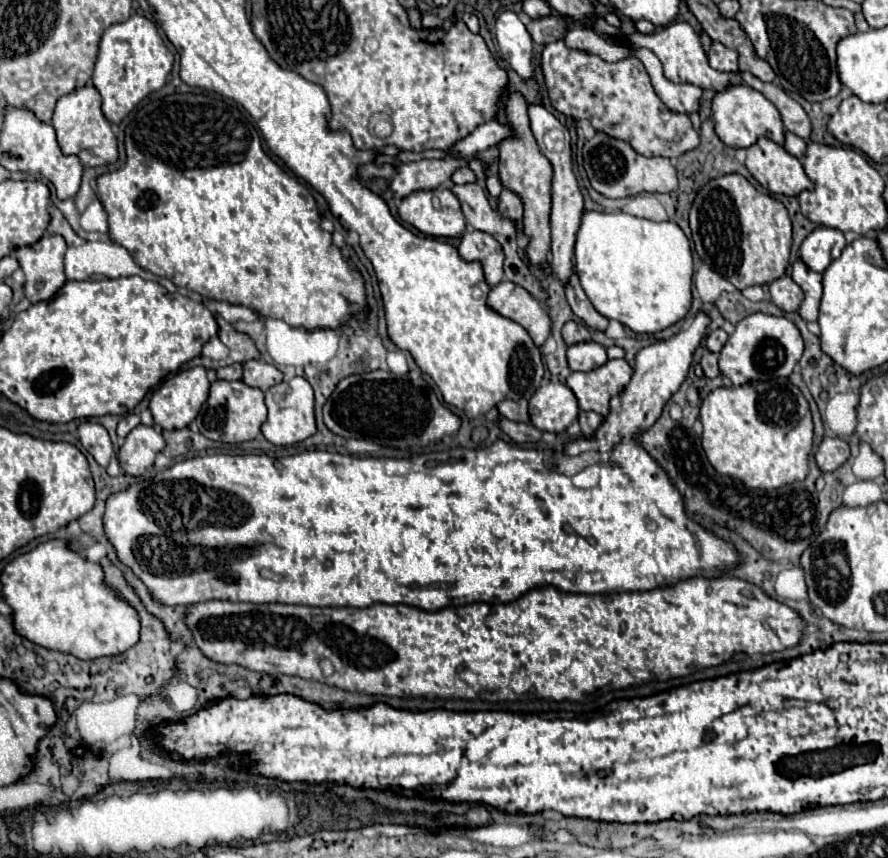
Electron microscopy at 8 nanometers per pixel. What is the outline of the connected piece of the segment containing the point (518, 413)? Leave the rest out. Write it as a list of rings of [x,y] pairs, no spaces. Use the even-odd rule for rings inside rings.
[[[522,398],[520,402],[500,402],[498,406],[500,416],[512,420],[512,422],[530,422],[530,414],[528,414],[528,402]]]

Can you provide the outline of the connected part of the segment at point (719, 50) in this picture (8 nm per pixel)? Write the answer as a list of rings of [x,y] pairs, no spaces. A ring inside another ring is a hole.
[[[712,42],[710,52],[708,52],[708,60],[710,60],[710,66],[714,70],[738,72],[738,54],[736,54],[736,50],[730,50],[720,42]]]

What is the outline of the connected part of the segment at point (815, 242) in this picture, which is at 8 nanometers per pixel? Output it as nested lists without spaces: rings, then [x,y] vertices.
[[[820,226],[804,238],[800,246],[800,258],[812,270],[824,272],[828,264],[840,256],[844,246],[846,246],[846,238],[840,230]]]

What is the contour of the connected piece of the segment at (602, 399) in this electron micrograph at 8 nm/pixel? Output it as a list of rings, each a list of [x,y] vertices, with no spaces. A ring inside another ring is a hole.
[[[608,360],[604,366],[590,372],[572,372],[566,380],[576,394],[584,412],[606,416],[610,412],[610,398],[618,396],[632,378],[632,368],[626,360]]]

